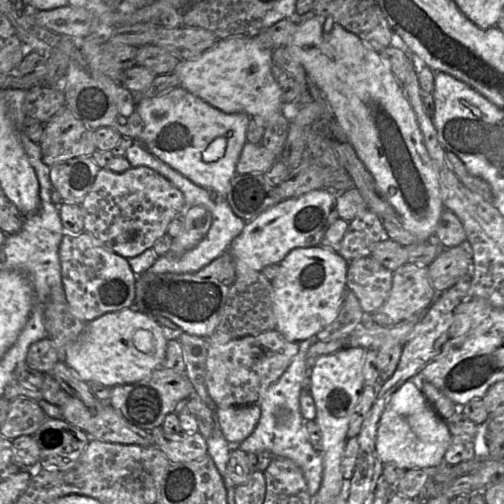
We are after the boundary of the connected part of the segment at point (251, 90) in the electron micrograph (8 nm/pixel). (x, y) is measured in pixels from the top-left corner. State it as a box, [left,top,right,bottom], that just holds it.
[172,36,283,122]

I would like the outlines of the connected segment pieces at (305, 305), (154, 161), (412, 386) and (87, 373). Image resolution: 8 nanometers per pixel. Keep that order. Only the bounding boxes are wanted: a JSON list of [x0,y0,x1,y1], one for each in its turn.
[[272,245,348,342],[126,141,248,276],[376,376,452,470],[64,307,167,387]]

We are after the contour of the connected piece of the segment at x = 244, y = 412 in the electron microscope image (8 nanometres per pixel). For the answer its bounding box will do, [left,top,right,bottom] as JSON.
[216,404,261,446]

